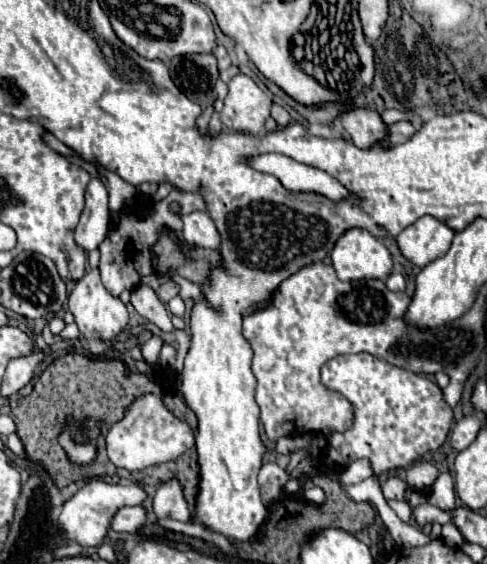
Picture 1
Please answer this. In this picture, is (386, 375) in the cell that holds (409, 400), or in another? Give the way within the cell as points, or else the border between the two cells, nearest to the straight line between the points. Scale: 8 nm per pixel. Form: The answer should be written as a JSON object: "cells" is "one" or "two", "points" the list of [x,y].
{"cells":"one","points":[[400,389]]}

